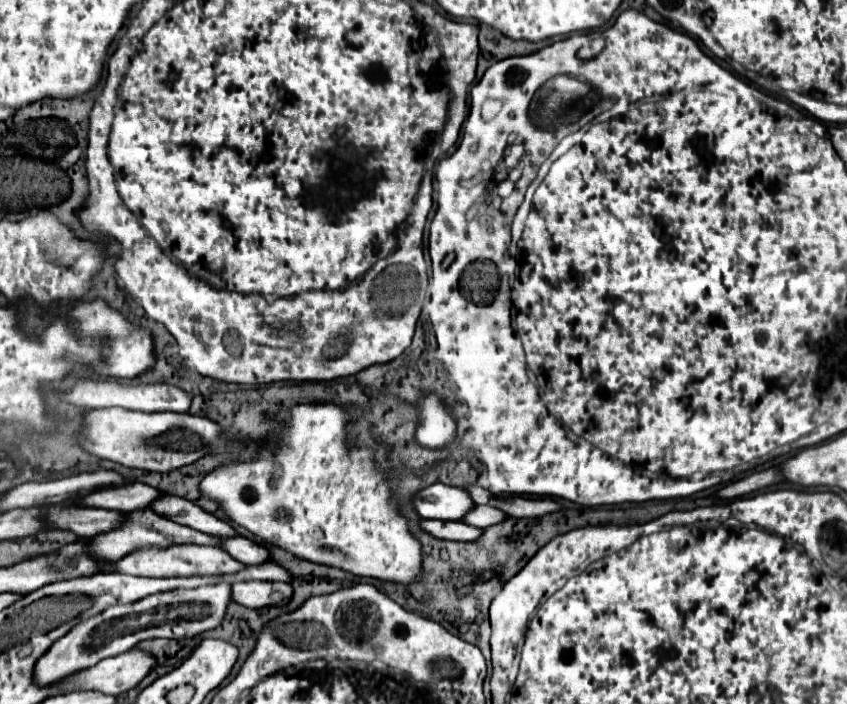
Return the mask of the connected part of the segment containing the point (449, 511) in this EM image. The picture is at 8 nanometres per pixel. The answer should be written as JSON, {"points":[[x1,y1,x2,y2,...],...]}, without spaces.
{"points":[[440,482,420,490,414,498,416,512,422,518,436,520,462,520,474,506,474,500,464,488,446,486]]}

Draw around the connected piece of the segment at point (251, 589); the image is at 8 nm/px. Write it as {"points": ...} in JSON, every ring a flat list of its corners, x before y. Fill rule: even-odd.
{"points":[[246,580,246,582,234,582,230,588,232,588,232,600,248,608,280,604,282,600,286,602,286,598,290,598,290,584,284,582]]}

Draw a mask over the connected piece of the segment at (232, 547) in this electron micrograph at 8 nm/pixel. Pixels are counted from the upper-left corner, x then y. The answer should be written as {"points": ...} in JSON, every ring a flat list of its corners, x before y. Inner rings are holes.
{"points":[[242,536,222,538,222,550,228,552,234,560,238,560,242,564,254,564,254,562,266,562,268,560,266,548,258,546,256,542,248,540,248,538,242,538]]}

